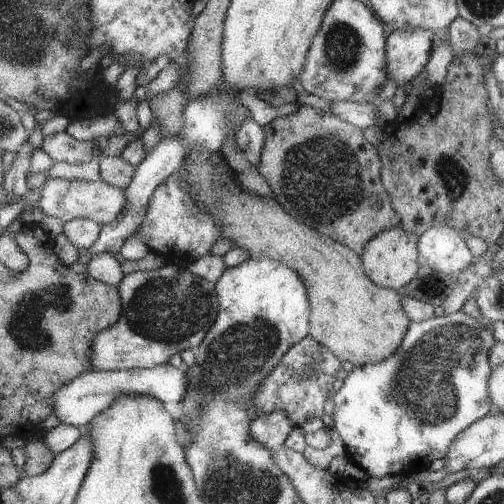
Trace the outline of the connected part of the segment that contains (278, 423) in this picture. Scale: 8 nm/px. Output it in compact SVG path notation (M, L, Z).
M274 410L270 414L258 414L255 419L252 419L248 432L254 442L274 452L284 445L284 441L294 427L290 418L286 416L286 412Z

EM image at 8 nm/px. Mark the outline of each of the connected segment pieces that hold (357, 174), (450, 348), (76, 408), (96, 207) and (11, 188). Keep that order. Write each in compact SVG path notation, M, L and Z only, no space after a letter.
M308 105L284 117L276 117L263 126L266 138L261 150L261 161L255 166L274 193L282 208L302 224L318 230L324 236L342 243L361 255L370 238L382 230L401 226L400 217L392 208L389 194L381 181L382 158L379 150L363 134L363 129L348 124L340 116Z
M460 310L443 316L435 316L422 322L411 322L410 326L408 326L408 332L406 332L405 338L400 344L400 348L390 358L386 358L382 362L370 362L364 364L364 366L356 366L350 372L344 374L340 388L332 394L335 410L330 417L334 422L331 428L336 430L340 440L344 442L348 459L355 462L358 468L362 468L370 478L382 478L401 474L411 475L427 470L434 460L444 458L448 454L448 448L454 442L454 438L473 422L484 418L493 408L490 394L488 394L488 384L490 384L488 378L492 374L493 366L488 362L488 354L494 344L495 340L492 332L478 320Z
M169 363L164 366L155 365L154 368L133 368L130 370L113 370L112 372L98 372L90 370L68 382L66 386L58 388L52 396L52 415L61 423L83 428L96 414L110 406L112 400L118 400L122 396L140 396L148 394L152 398L158 398L160 402L180 402L184 400L184 394L188 392L186 384L185 367L176 368Z
M50 177L40 190L40 199L37 205L46 216L60 218L64 223L75 218L92 219L104 226L114 222L126 204L126 196L118 186L108 185L102 179L94 181L67 180L64 178Z
M27 139L27 142L16 154L11 168L4 171L2 189L6 190L7 193L13 194L14 200L20 201L29 191L26 170L30 164L30 158L35 149L35 147L32 147L29 144Z

